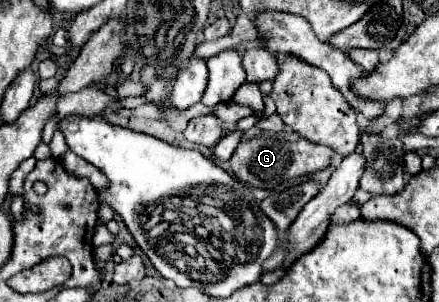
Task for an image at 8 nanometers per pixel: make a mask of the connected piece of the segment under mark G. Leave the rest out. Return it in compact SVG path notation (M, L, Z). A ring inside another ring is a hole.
M262 131L254 139L240 141L240 145L236 147L236 151L234 151L232 159L230 159L230 167L232 167L238 181L242 181L242 183L246 183L250 187L272 189L272 185L276 185L276 183L280 183L284 179L302 177L306 173L328 167L332 157L334 157L334 151L330 147L312 143L308 139L302 139L292 131L286 131L286 133Z

